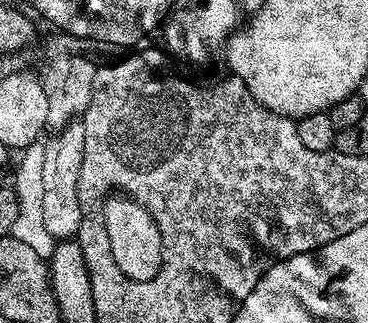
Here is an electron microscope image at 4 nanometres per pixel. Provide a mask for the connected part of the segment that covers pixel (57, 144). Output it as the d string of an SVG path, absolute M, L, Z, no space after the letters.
M77 119L70 122L68 125L64 126L63 129L53 132L51 134L53 137L46 141L44 145L44 158L42 159L42 172L44 180L44 190L46 192L42 194L42 214L43 214L43 224L46 226L48 232L52 237L55 238L57 242L66 241L72 238L75 238L80 231L80 224L82 223L82 207L78 203L78 175L80 174L80 168L82 167L82 151L86 148L86 131L84 130L83 120Z

